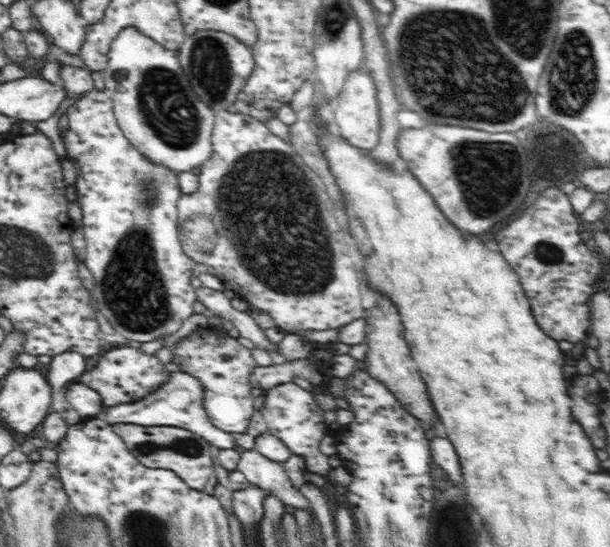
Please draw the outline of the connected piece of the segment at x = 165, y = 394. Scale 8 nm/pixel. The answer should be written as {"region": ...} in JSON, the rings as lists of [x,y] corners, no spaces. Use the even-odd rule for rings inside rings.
{"region":[[[170,372],[166,384],[157,388],[146,398],[133,403],[122,403],[105,408],[97,417],[109,424],[133,423],[143,426],[167,425],[180,427],[199,435],[213,446],[215,450],[238,449],[231,433],[215,427],[203,407],[204,387],[196,377],[188,373]]]}

